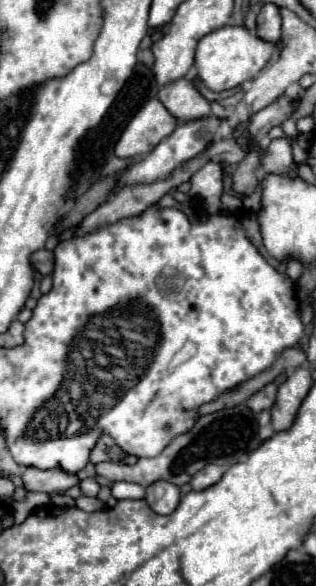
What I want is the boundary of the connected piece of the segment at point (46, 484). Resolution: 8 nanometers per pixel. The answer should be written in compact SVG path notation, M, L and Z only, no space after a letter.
M34 467L24 469L22 483L26 491L40 491L40 493L66 493L70 487L78 485L76 475L66 475L62 469L54 471L40 471Z

